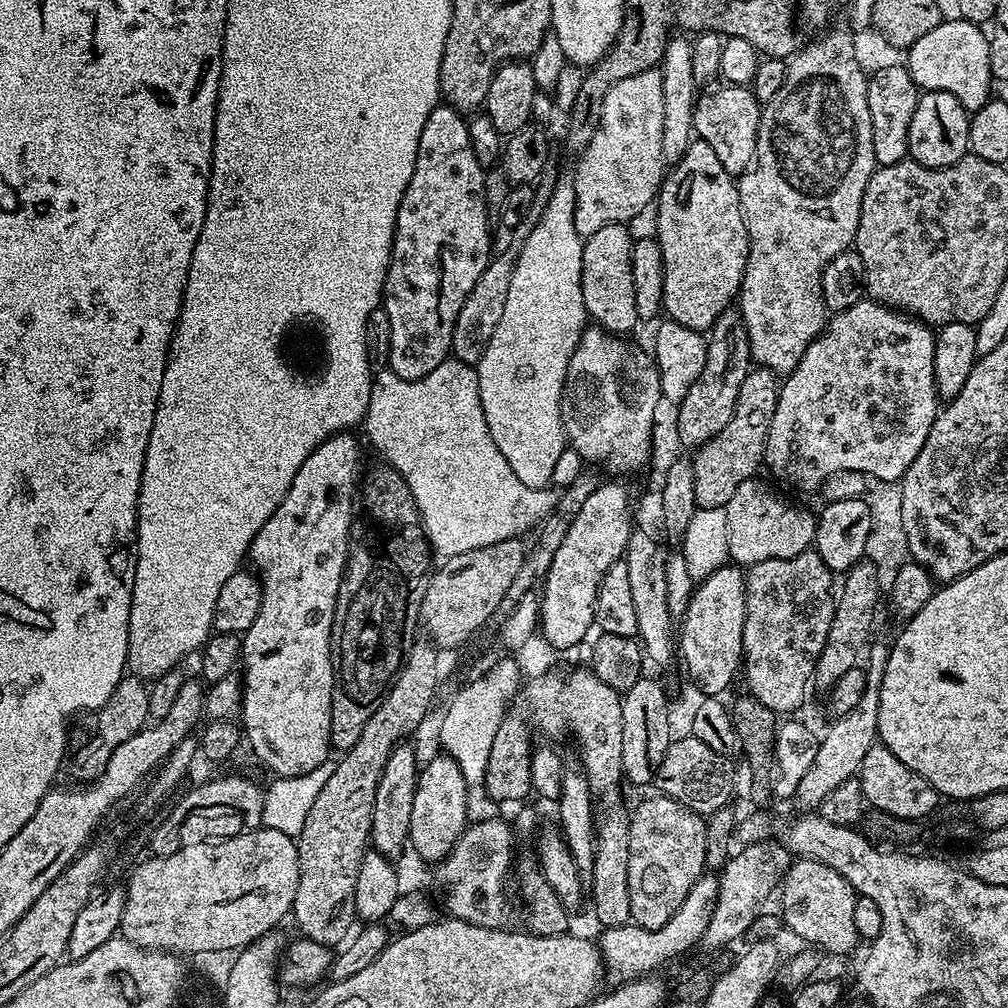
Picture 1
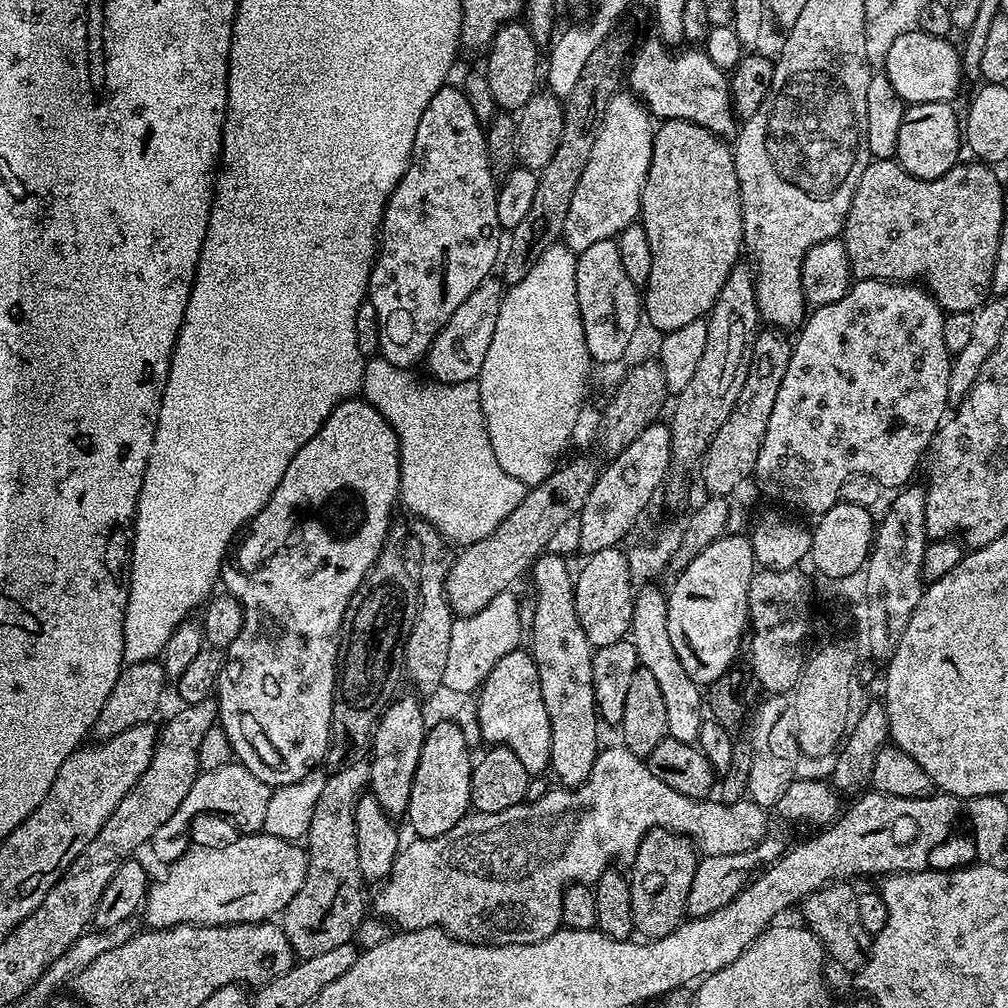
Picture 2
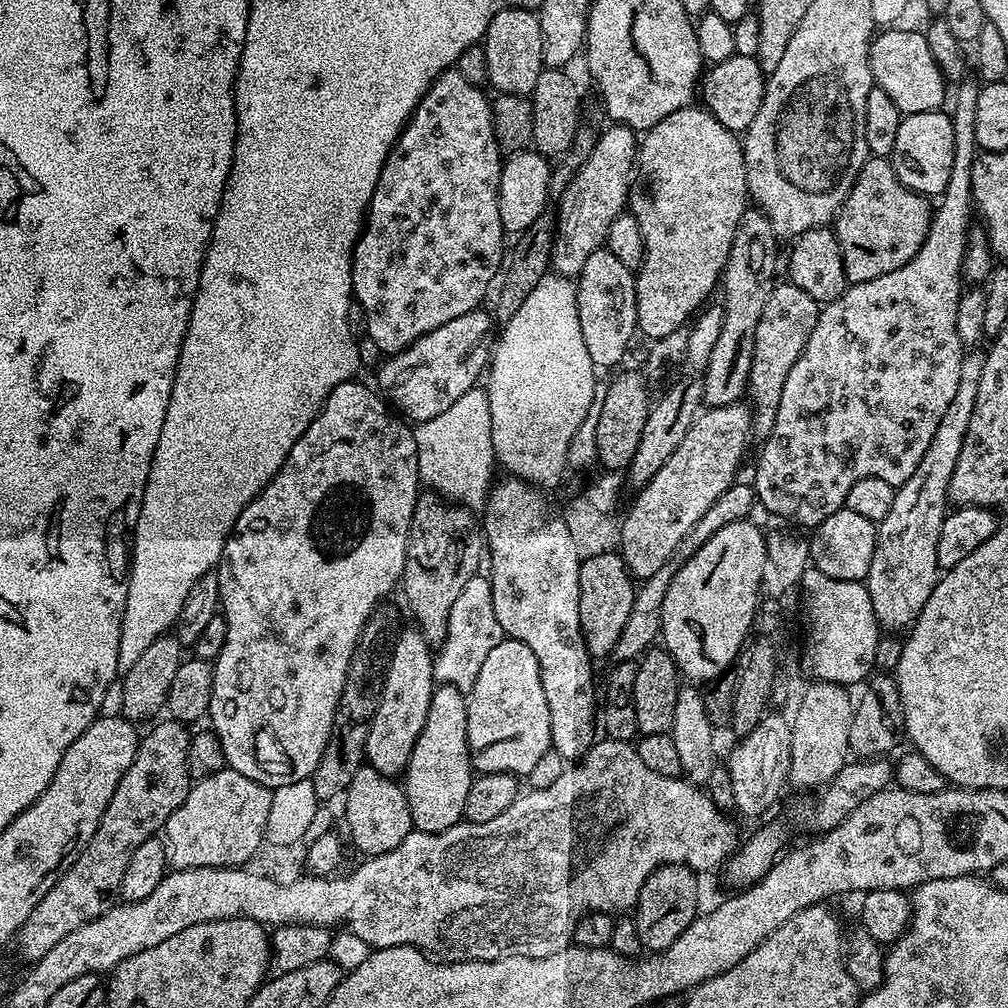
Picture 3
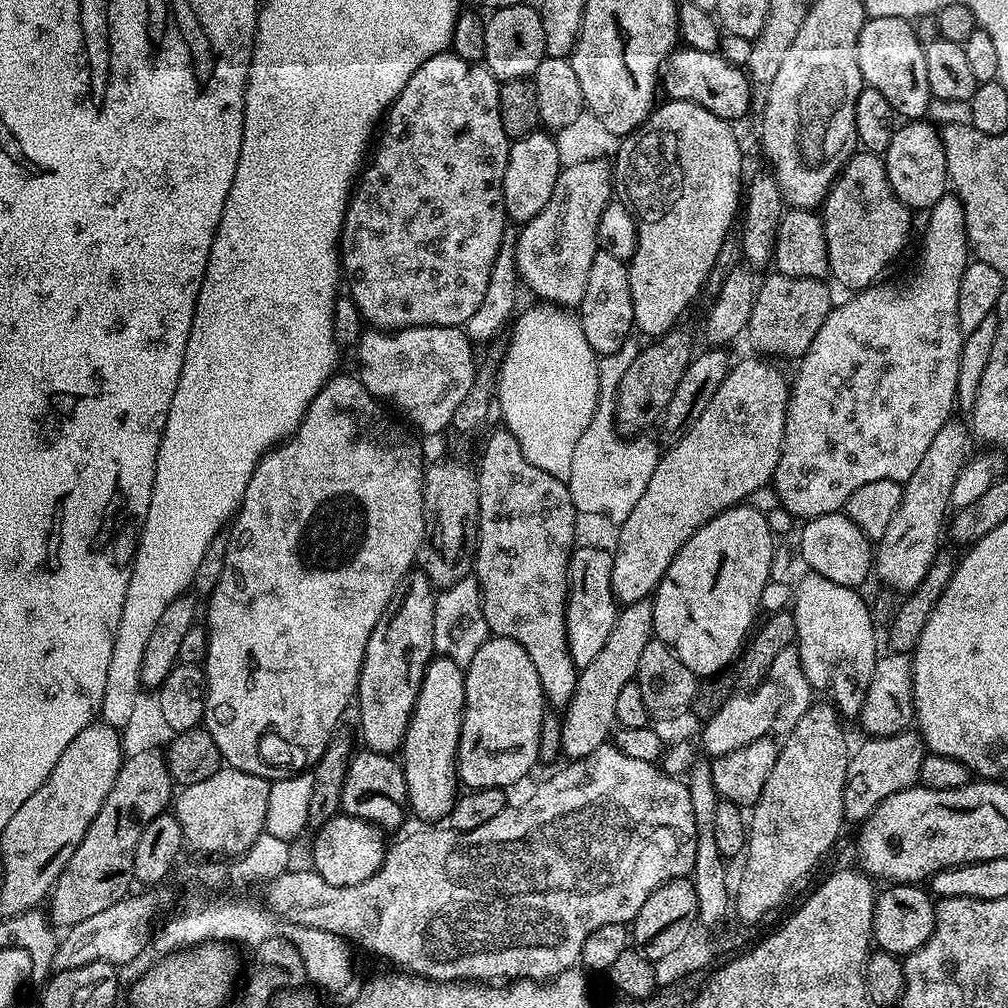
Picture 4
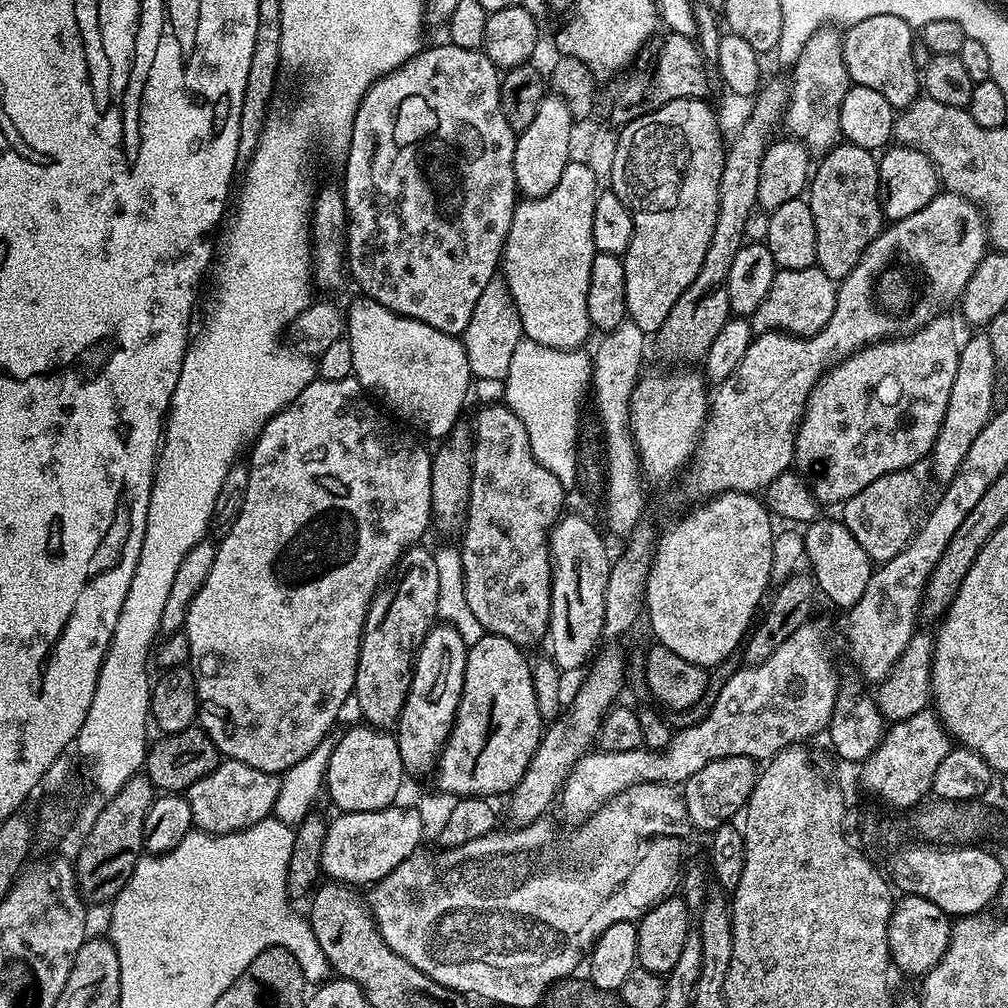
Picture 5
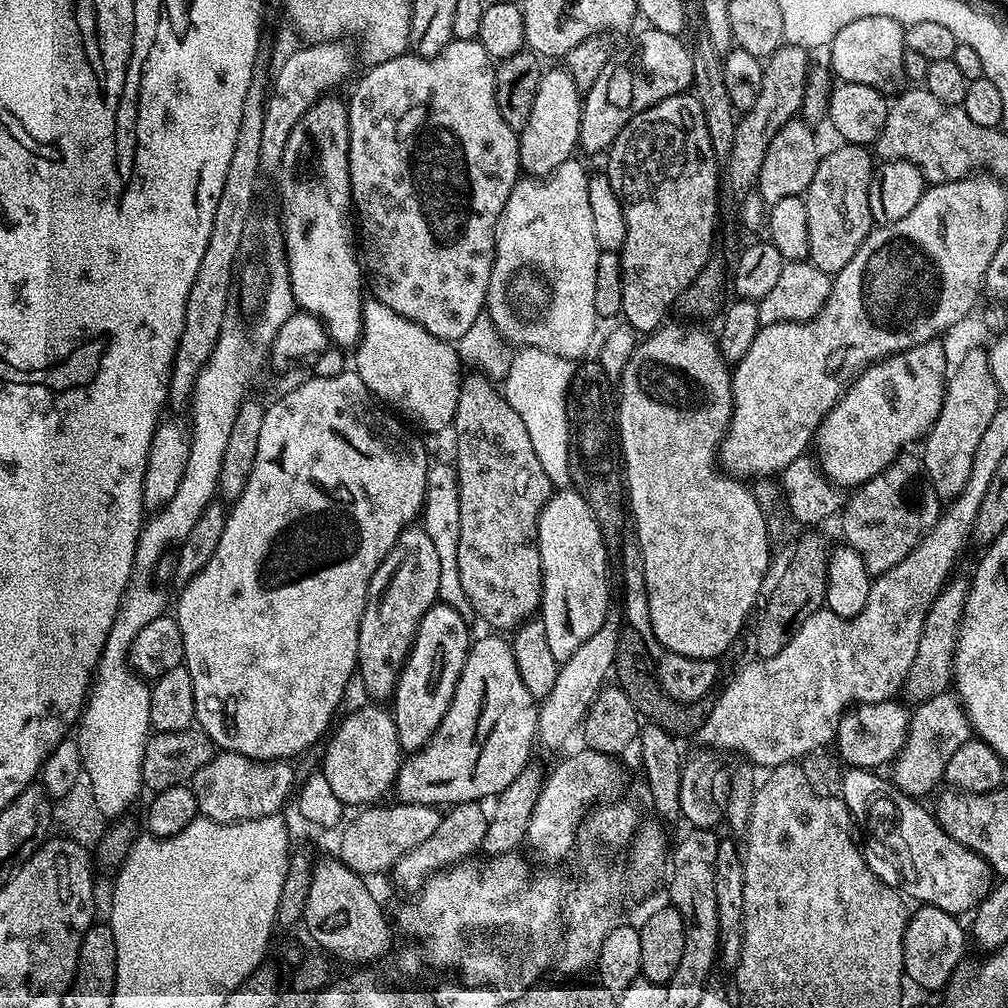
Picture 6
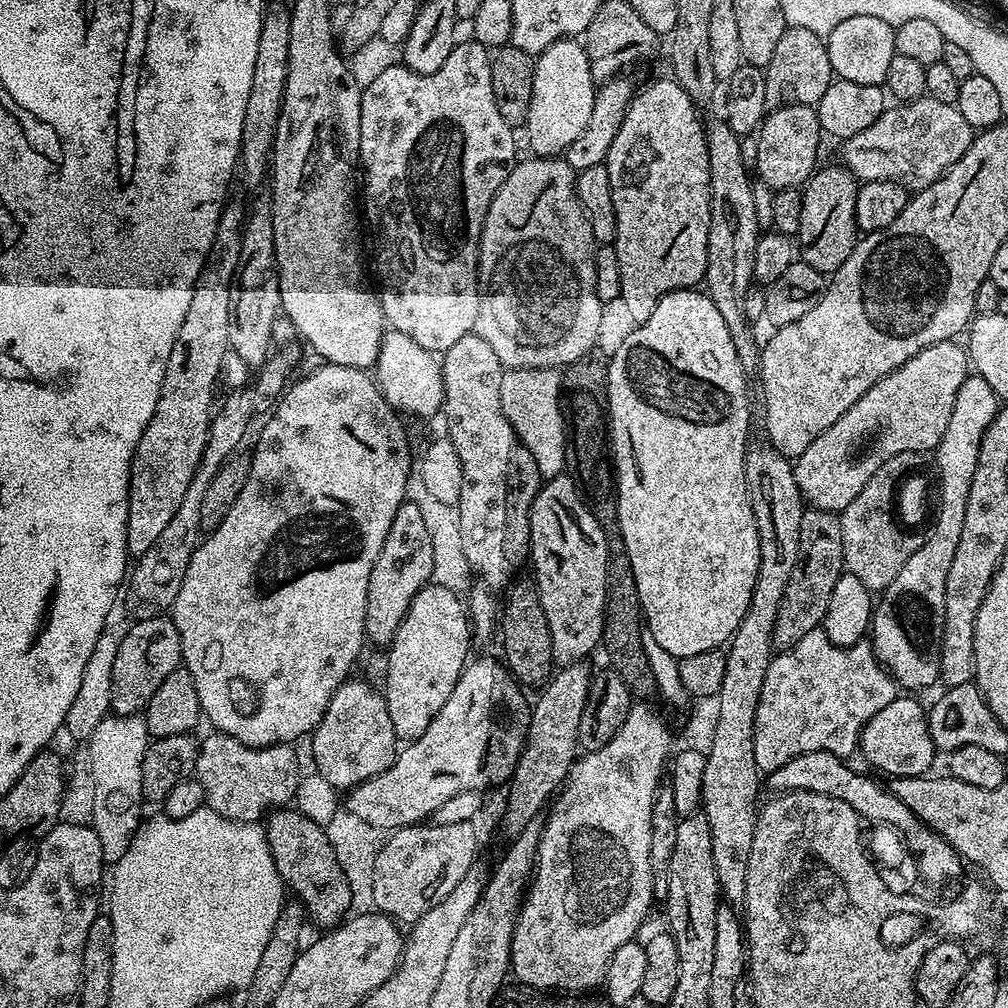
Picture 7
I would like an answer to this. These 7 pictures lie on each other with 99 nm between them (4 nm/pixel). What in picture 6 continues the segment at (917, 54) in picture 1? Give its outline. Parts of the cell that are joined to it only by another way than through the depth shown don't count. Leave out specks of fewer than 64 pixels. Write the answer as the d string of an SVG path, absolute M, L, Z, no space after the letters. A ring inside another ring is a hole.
M860 18L844 26L829 45L831 71L843 83L858 82L885 94L892 94L905 79L903 70L905 25L894 22L894 18ZM835 71L835 72L834 72ZM898 87L898 88L896 88ZM896 88L896 89L895 89ZM893 91L893 92L892 92Z

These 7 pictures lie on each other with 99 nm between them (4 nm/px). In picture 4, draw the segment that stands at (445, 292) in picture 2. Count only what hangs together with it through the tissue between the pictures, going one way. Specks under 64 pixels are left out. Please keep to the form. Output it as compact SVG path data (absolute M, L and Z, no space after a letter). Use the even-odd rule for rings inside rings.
M451 50L439 52L434 54L434 58L422 62L418 70L414 70L410 82L406 82L402 94L398 94L398 98L388 109L379 129L370 163L361 171L349 199L348 208L344 212L344 229L340 232L339 243L342 276L346 281L347 295L352 297L361 317L367 323L369 320L368 324L373 329L397 330L428 325L464 326L481 305L487 283L490 282L491 267L494 266L495 256L502 246L503 230L508 220L502 194L502 178L506 178L510 141L506 130L502 130L500 85L501 81L497 80L496 75L483 63L464 61Z

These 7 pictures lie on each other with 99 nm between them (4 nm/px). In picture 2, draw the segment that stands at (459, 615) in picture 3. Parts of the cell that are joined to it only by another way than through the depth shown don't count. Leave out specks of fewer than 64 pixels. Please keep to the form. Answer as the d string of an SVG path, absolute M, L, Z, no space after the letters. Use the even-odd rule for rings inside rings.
M513 591L500 592L491 602L470 617L455 619L451 628L449 657L446 660L443 682L446 688L465 696L475 693L484 683L498 659L519 649L522 638L520 606Z

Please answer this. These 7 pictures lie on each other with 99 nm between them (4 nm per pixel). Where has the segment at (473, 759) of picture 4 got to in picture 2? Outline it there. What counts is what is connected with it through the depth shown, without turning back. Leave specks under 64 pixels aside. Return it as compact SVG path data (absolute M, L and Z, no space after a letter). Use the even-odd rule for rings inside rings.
M517 650L498 659L479 689L479 696L476 716L480 720L480 740L488 746L506 746L514 750L529 777L543 777L552 763L550 718L546 714L538 670L531 655L527 651Z

